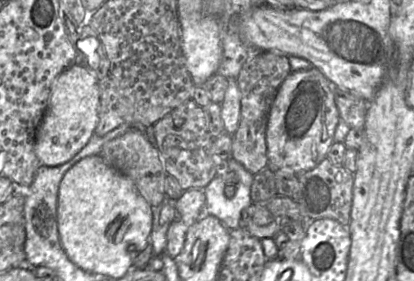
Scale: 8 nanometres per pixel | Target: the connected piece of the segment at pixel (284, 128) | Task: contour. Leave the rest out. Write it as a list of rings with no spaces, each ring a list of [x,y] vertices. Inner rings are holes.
[[[316,67],[292,71],[279,87],[270,109],[266,130],[267,168],[290,170],[297,175],[314,169],[327,158],[339,122],[332,83],[323,73]]]

